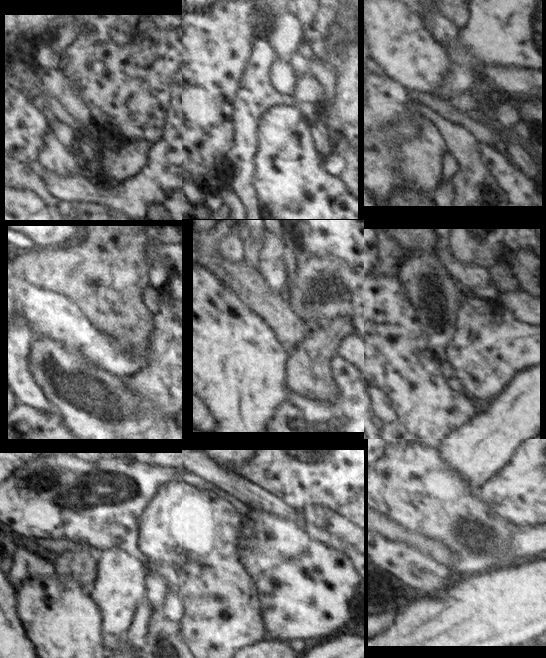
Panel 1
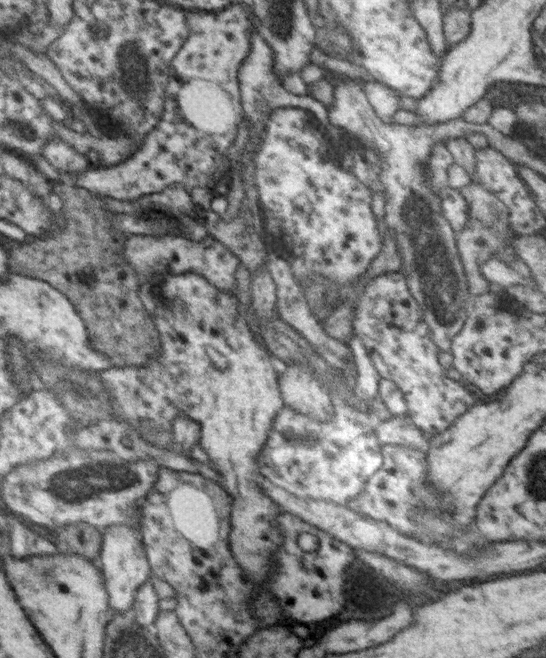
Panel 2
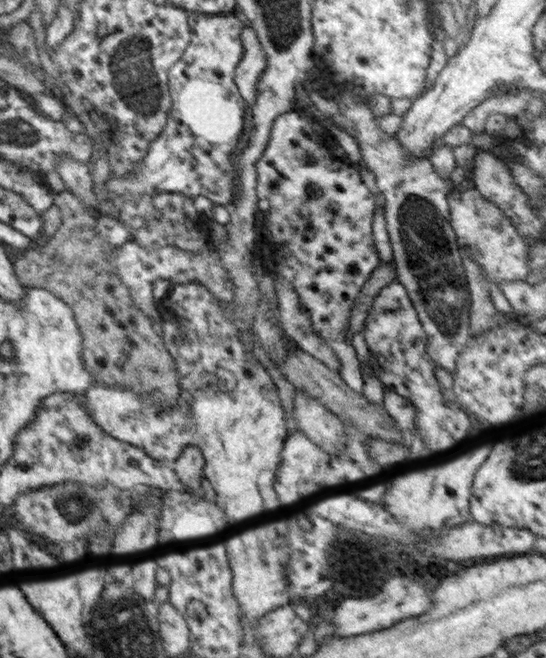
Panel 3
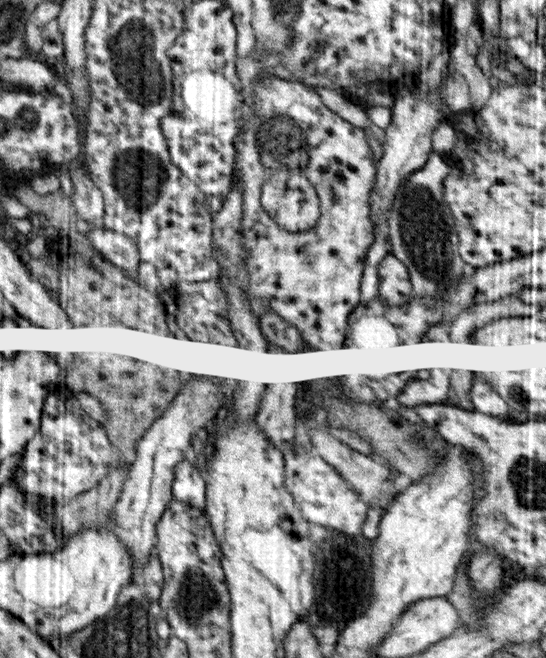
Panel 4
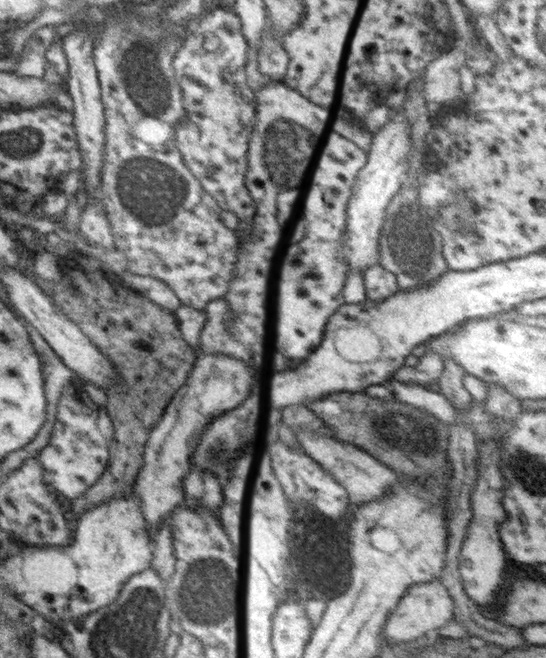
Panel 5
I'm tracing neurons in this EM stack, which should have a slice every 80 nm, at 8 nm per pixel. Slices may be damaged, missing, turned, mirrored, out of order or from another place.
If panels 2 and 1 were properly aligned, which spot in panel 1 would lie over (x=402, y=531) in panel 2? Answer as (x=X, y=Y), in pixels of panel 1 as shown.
(x=406, y=518)

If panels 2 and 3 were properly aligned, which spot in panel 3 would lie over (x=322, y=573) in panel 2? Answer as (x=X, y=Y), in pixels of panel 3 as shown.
(x=318, y=554)

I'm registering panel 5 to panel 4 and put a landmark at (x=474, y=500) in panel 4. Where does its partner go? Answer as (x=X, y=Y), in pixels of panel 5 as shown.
(x=467, y=489)

